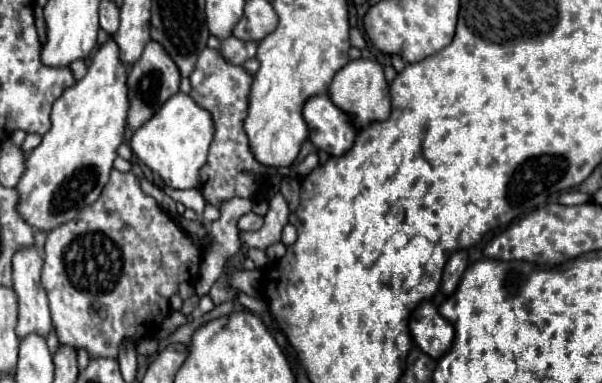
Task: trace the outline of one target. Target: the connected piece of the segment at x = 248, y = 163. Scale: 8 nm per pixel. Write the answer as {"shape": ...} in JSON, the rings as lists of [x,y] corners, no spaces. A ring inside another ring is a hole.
{"shape":[[[204,48],[198,56],[196,68],[192,72],[192,90],[190,98],[204,110],[210,112],[214,120],[214,140],[210,144],[210,154],[206,166],[200,170],[200,192],[206,202],[220,206],[224,200],[230,200],[234,196],[240,198],[264,198],[260,194],[258,180],[260,176],[270,176],[276,170],[266,168],[254,160],[254,154],[250,152],[246,132],[242,128],[242,120],[246,118],[248,108],[248,92],[250,92],[250,80],[252,76],[244,72],[242,66],[228,64],[218,50]]]}

